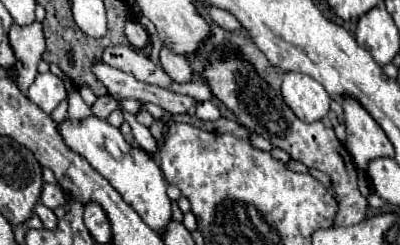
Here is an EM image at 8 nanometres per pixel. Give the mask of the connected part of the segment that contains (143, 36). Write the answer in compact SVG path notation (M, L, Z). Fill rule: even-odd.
M133 21L133 25L125 25L125 35L127 35L131 47L135 47L135 49L143 49L149 45L149 35L147 35L145 27L135 21Z

